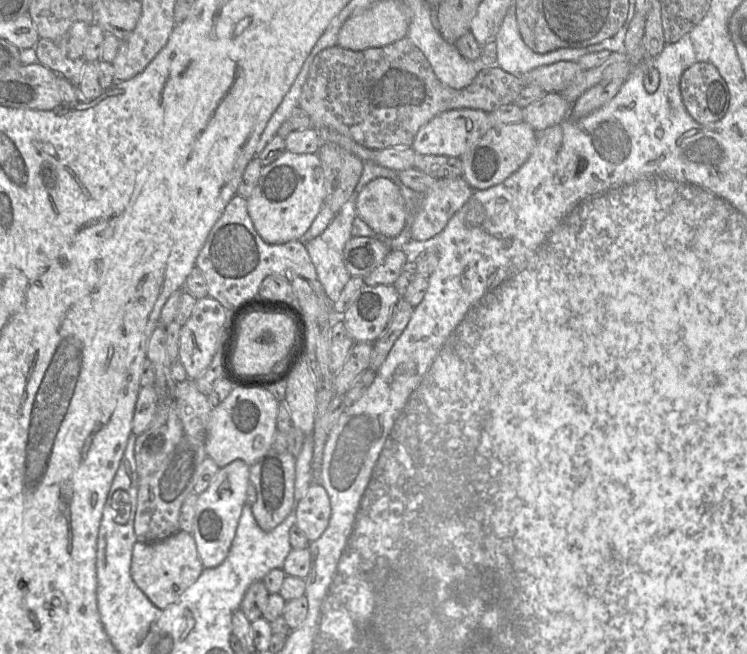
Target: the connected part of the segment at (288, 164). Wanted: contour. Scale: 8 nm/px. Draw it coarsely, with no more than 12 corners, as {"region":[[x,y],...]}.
{"region":[[317,153],[262,168],[248,213],[268,244],[302,239],[324,205]]}

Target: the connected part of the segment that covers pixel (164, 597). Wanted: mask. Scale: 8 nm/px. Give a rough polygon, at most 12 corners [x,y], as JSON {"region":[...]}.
{"region":[[180,530],[137,541],[130,575],[159,609],[203,570],[195,540]]}

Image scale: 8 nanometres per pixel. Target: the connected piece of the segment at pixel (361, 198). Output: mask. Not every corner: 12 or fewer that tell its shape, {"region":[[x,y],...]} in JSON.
{"region":[[392,179],[371,180],[356,196],[357,216],[397,237],[407,203]]}

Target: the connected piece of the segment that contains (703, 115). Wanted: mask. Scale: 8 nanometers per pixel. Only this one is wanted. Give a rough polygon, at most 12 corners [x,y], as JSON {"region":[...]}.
{"region":[[696,62],[681,77],[688,114],[722,119],[729,90],[718,69]]}

